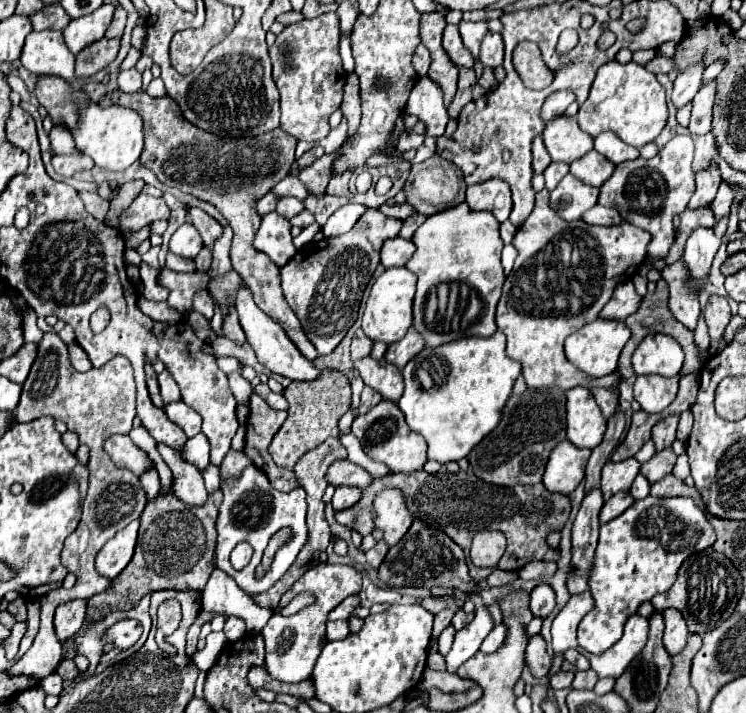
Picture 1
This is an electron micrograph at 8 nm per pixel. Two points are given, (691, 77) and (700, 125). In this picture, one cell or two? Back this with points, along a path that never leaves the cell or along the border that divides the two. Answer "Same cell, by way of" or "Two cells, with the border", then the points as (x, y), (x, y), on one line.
Two cells, with the border (691, 103), (691, 101), (694, 99), (694, 96), (698, 93), (698, 90), (701, 88), (702, 84)

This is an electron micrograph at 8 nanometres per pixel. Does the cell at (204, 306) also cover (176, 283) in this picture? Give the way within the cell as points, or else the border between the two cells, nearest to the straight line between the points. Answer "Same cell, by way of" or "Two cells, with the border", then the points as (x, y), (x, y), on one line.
Two cells, with the border (193, 309), (192, 306), (194, 292), (197, 292), (201, 289), (207, 289)

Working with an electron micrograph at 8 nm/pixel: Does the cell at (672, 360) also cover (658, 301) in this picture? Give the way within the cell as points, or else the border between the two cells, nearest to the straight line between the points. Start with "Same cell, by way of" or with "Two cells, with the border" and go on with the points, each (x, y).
Two cells, with the border (635, 374), (631, 361), (633, 351), (646, 336), (664, 333), (668, 334), (668, 336), (673, 336), (684, 349), (685, 360), (678, 375)

